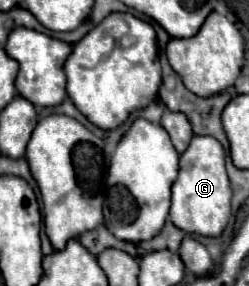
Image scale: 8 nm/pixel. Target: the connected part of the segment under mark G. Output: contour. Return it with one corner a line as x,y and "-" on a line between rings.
193,136
189,148
179,158
179,178
171,188
171,222
201,236
219,236
231,216
231,186
225,172
225,152
213,136

